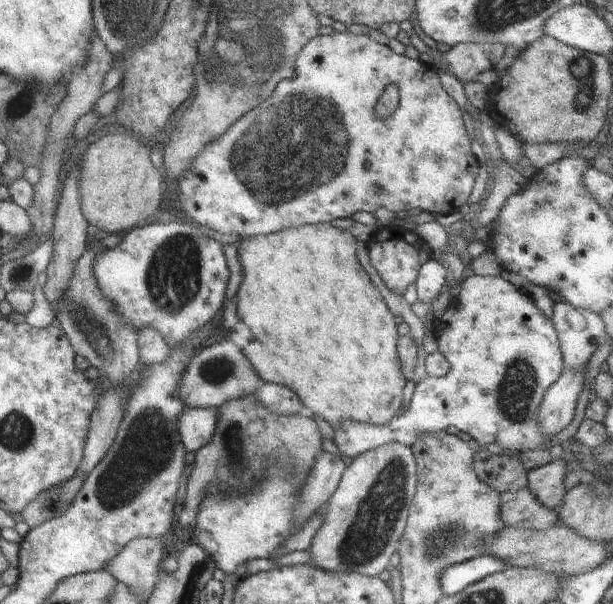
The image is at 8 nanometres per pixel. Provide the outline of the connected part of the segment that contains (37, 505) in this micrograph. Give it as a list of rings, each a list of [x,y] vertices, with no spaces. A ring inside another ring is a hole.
[[[76,473],[66,482],[63,482],[61,486],[42,491],[20,511],[22,521],[27,523],[29,527],[34,528],[44,521],[63,515],[67,508],[71,507],[85,479],[85,474]]]

